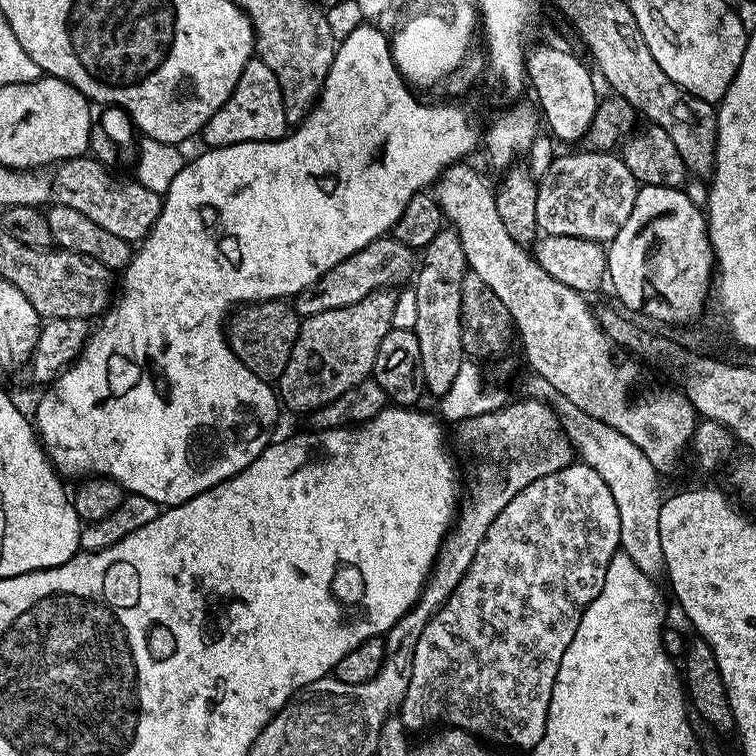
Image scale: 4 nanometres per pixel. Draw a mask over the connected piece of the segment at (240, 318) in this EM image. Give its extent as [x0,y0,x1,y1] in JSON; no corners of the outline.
[226,299,300,381]

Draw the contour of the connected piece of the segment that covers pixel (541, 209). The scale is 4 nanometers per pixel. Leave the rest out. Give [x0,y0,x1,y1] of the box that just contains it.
[537,150,638,242]

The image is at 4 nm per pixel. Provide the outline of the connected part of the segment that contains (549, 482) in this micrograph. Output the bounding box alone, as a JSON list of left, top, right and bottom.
[398,462,621,750]

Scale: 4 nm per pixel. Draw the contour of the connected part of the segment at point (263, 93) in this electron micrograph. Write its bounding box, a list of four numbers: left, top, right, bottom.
[202,59,290,148]

